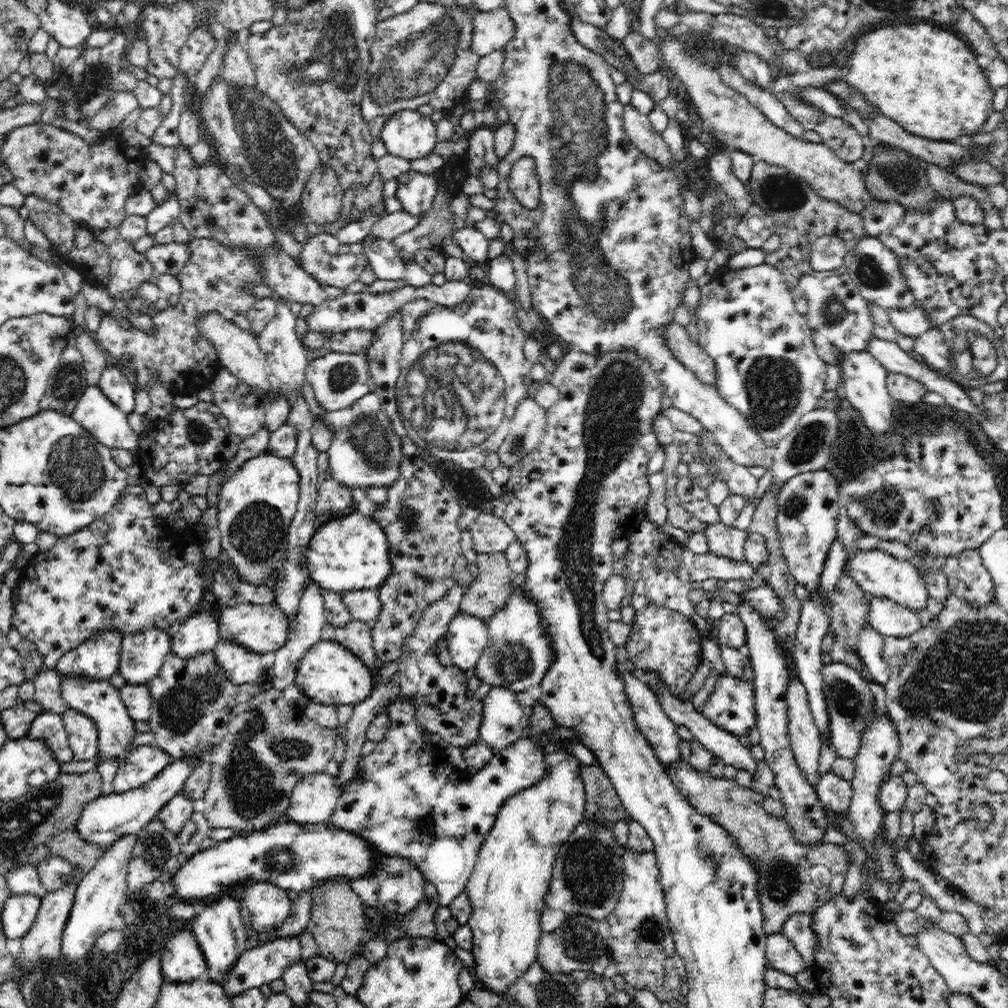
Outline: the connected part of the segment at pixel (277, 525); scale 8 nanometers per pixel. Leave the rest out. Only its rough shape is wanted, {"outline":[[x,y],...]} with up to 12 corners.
{"outline":[[247,460],[221,487],[221,550],[240,581],[282,568],[300,475]]}

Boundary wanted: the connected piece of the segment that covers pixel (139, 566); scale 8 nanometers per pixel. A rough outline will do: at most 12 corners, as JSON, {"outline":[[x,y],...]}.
{"outline":[[128,485],[37,551],[12,625],[46,669],[104,632],[168,629],[154,512]]}

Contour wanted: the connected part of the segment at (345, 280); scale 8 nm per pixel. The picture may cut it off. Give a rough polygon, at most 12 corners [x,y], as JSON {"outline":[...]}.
{"outline":[[328,233],[303,244],[299,264],[319,285],[345,289],[368,265],[361,242]]}

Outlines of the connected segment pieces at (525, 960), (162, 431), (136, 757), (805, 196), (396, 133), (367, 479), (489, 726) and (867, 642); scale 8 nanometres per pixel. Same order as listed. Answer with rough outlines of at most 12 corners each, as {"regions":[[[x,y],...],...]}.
{"regions":[[[564,750],[508,798],[464,890],[475,986],[537,961],[552,866],[585,816]],[[214,402],[148,424],[134,457],[149,482],[209,476],[242,439]],[[154,744],[136,746],[117,768],[113,792],[140,788],[172,762]],[[756,161],[746,187],[781,238],[765,262],[787,284],[833,235],[854,253],[864,220],[785,167]],[[414,110],[390,116],[379,138],[388,154],[428,157],[435,123]],[[366,393],[321,411],[331,477],[348,488],[400,478],[400,439]],[[491,687],[479,740],[492,754],[525,736],[531,718],[517,694]],[[872,627],[858,638],[857,655],[886,684],[891,668],[883,655],[886,638]]]}

